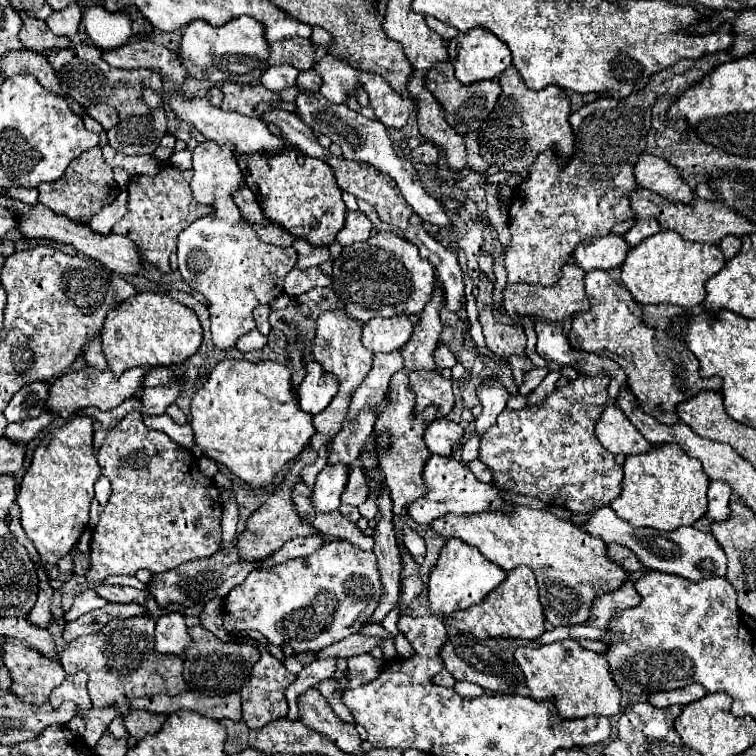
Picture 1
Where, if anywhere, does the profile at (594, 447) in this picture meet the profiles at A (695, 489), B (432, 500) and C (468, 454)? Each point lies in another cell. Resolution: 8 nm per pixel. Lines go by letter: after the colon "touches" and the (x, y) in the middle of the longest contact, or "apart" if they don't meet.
A: touches (621, 486)
B: touches (496, 485)
C: touches (478, 447)

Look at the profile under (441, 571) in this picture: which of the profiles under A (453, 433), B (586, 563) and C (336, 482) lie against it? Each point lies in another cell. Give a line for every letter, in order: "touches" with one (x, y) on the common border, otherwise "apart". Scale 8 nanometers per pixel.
A: apart
B: touches (479, 552)
C: apart

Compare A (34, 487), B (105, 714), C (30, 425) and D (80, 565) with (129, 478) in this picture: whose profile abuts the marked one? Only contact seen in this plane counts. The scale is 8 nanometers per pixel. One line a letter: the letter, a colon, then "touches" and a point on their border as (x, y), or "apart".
A: touches (98, 462)
B: apart
C: apart
D: touches (90, 564)

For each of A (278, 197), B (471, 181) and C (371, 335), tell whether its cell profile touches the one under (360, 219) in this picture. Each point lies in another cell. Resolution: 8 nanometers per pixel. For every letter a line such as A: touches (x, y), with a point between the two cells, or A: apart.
A: touches (341, 227)
B: apart
C: apart

